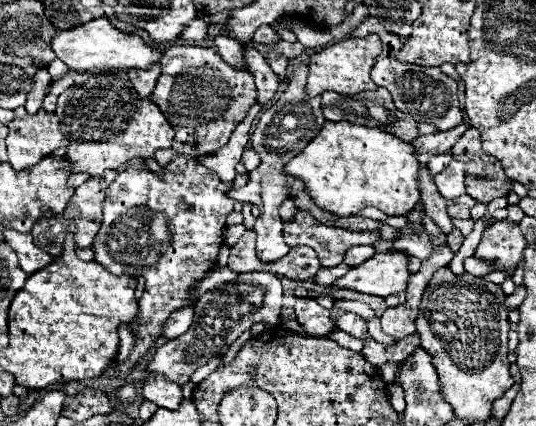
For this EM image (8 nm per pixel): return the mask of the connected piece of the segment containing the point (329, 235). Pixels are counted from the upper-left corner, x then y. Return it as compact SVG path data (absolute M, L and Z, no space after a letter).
M296 210L290 222L284 222L284 240L290 248L310 246L318 258L320 266L334 268L344 260L348 248L358 244L374 244L380 240L378 232L350 232L342 228L332 228L314 220L308 212Z

